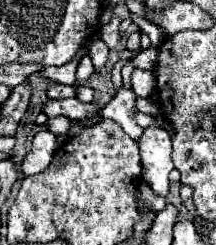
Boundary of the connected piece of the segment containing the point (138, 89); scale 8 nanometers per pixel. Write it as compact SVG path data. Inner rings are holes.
M134 69L132 73L132 89L140 99L148 99L152 89L154 89L154 71L146 71L146 69Z

